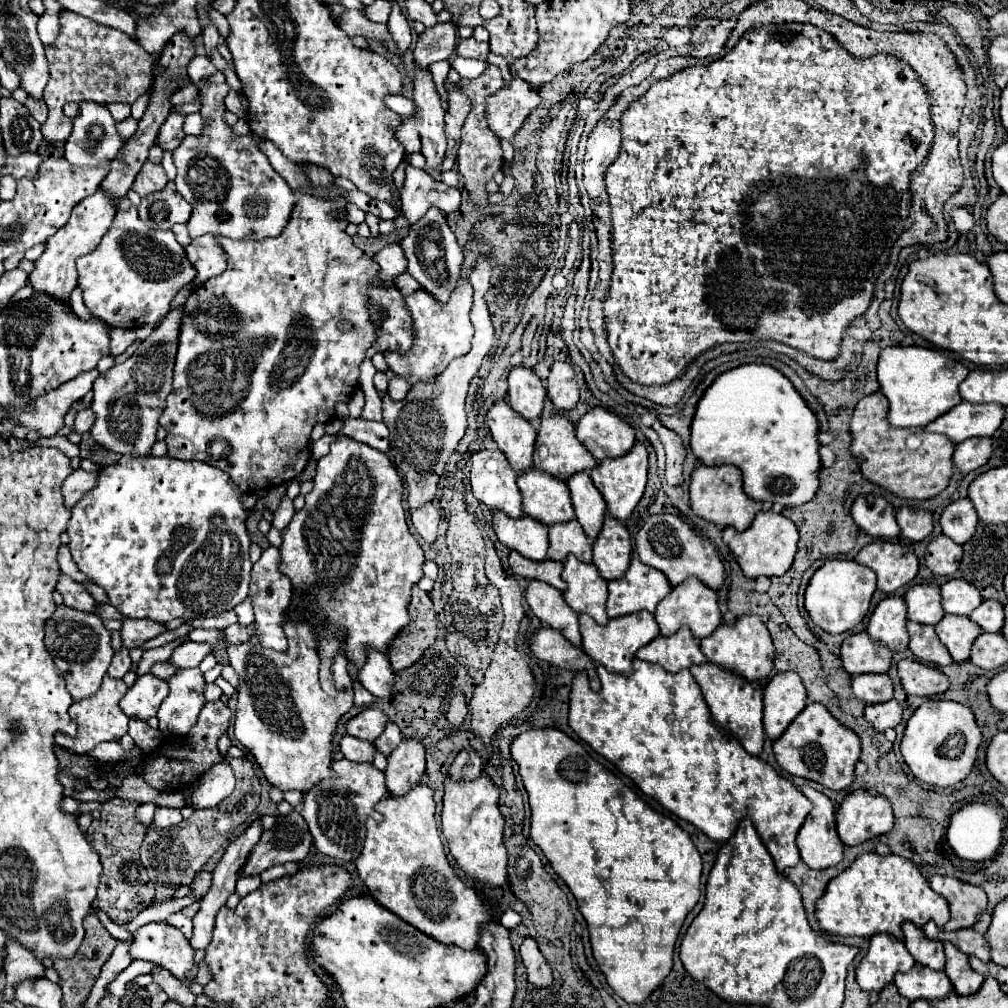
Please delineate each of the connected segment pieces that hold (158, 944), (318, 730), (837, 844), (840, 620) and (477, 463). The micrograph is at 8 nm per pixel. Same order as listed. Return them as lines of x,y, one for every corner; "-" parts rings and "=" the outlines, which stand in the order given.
166,921
140,927
136,931
130,953
132,959
144,959
166,967
186,987
194,983
194,979
188,977
188,971
194,967
194,949
182,931
168,925
=
288,619
284,633
288,637
286,653
262,649
256,641
228,647
230,665
240,677
234,735
254,755
270,785
280,791
298,789
306,793
322,779
336,777
330,769
334,757
332,743
340,717
354,705
354,693
346,669
348,661
342,653
338,655
338,669
332,669
338,695
328,697
322,691
318,681
320,657
316,653
316,637
312,637
308,623
=
806,785
802,793
814,803
814,809
808,813
796,837
800,857
812,869
834,867
842,861
844,851
844,843
836,833
834,803
824,793
=
826,561
810,579
806,589
804,607
810,613
812,621
828,633
852,631
866,617
872,595
876,591
876,573
870,567
864,567
856,561
=
476,451
470,457
470,483
474,497
490,509
500,509
510,517
522,515
522,497
516,485
516,473
508,465
504,453

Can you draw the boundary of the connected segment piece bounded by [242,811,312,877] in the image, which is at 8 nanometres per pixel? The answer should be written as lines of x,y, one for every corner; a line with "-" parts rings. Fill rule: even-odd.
290,811
276,819
276,827
262,833
258,845
250,853
244,875
260,875
272,865
284,865
290,861
302,861
312,845
312,835
306,821
298,811

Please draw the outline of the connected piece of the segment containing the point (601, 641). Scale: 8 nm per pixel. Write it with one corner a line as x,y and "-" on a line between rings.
650,611
616,617
616,619
610,619
606,625
598,625
590,615
580,613
578,623
580,623
580,633
582,633
584,653
588,653
594,661
602,663
608,671
616,671
616,673
630,673
632,671
630,663
632,663
636,651
640,647
648,645
652,639
656,639
656,635
660,635
658,623

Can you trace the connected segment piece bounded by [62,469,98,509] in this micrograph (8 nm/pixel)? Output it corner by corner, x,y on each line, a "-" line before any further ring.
76,469
68,481
64,481
62,485
62,495
64,495
64,503
68,505
68,509
72,509
76,505
76,501
80,501
80,497
84,497
84,493
92,491
98,483
98,473
88,473
84,469

